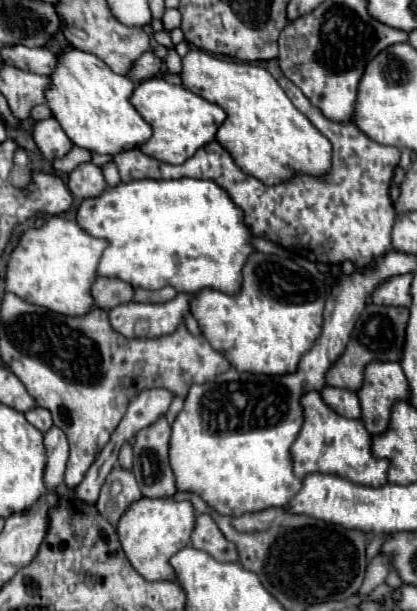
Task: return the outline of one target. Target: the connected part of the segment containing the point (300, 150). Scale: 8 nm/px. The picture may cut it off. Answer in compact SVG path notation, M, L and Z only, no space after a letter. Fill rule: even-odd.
M190 50L182 58L182 88L224 108L228 120L220 124L216 142L236 160L238 168L264 184L278 184L294 174L322 176L330 170L330 142L300 114L276 78L260 66L216 58L204 50Z

